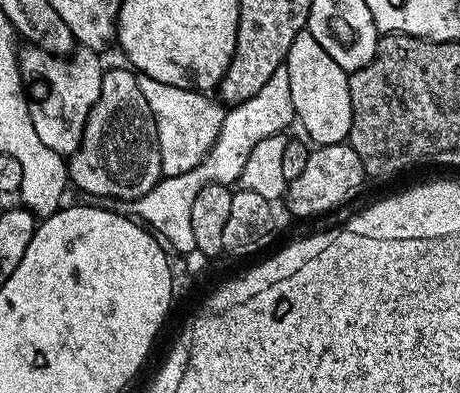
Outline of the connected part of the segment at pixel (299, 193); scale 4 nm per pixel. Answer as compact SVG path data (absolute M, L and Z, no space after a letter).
M332 144L311 149L308 164L304 172L290 182L284 193L284 203L298 218L314 218L317 214L326 214L337 206L345 204L349 198L358 194L362 181L368 175L364 164L360 164L360 156L348 144Z

